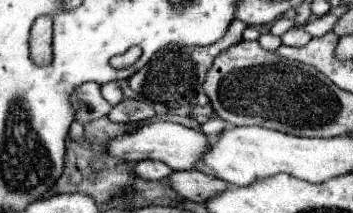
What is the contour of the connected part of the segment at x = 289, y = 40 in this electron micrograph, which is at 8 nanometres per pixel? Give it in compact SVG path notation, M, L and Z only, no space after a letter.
M290 29L282 35L282 45L292 45L292 47L302 47L310 41L312 37L304 29Z

